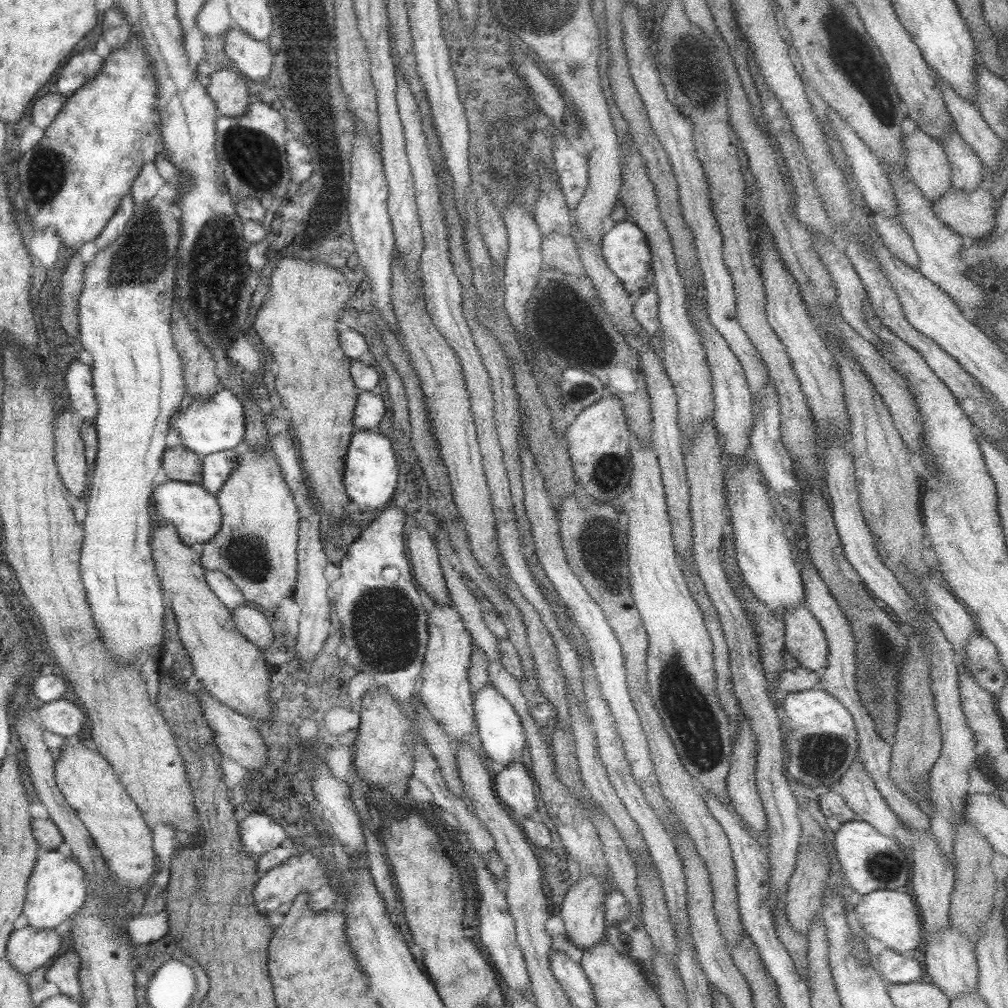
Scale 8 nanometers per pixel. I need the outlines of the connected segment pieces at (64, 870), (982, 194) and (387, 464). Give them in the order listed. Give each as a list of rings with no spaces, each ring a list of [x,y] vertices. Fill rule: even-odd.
[[[36,816],[30,824],[33,838],[39,849],[26,882],[22,913],[27,926],[33,930],[45,930],[55,928],[78,910],[87,898],[88,890],[84,870],[81,870],[71,856],[56,851],[57,846],[62,842],[62,836],[53,822],[43,816]]]
[[[949,185],[946,191],[931,203],[935,218],[956,232],[964,245],[990,235],[998,201],[993,200],[986,188],[979,186],[970,192],[963,192]]]
[[[378,430],[354,431],[344,458],[343,486],[347,498],[357,504],[359,512],[374,513],[389,501],[395,490],[397,463],[389,439]]]

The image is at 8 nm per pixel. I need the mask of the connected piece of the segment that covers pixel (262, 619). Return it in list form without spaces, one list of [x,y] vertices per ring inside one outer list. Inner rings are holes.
[[[245,604],[230,610],[235,628],[255,646],[263,650],[273,638],[272,628],[262,610]]]

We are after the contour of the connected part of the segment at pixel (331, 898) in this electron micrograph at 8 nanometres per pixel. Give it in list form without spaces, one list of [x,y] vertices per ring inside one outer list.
[[[304,850],[291,855],[283,864],[271,868],[257,879],[253,888],[253,904],[266,916],[271,913],[285,914],[292,901],[300,894],[307,893],[307,906],[313,912],[328,910],[338,896],[335,888],[329,884],[329,875],[325,865],[319,859],[318,853]]]

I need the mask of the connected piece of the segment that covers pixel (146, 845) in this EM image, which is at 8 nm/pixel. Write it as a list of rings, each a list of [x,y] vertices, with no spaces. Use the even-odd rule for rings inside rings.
[[[66,740],[54,761],[54,784],[75,816],[87,829],[95,848],[113,878],[125,889],[138,889],[155,873],[152,831],[143,821],[136,804],[125,793],[111,766],[89,743]]]

